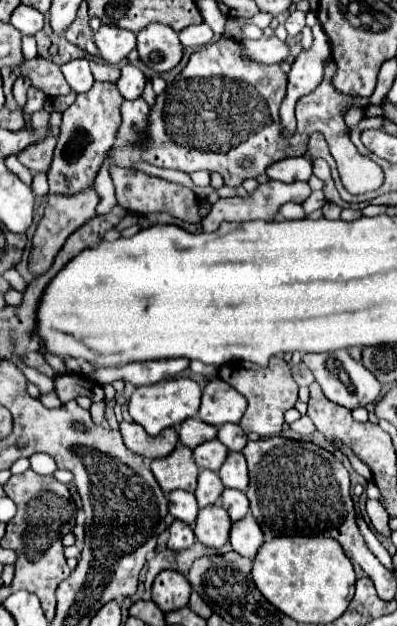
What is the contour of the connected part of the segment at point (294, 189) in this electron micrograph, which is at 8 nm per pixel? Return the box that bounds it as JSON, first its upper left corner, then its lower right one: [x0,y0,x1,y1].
[202,181,312,231]

